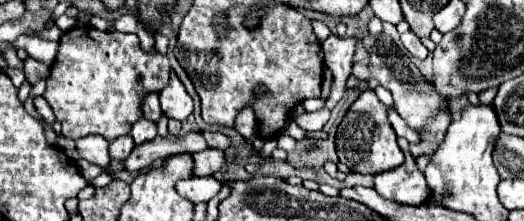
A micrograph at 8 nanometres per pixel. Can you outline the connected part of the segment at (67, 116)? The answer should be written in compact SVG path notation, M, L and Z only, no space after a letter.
M74 27L60 37L60 47L56 59L50 67L50 77L46 79L44 99L52 107L56 119L62 125L62 135L70 139L80 139L86 135L100 135L108 141L114 141L130 133L130 127L142 119L142 101L150 93L160 93L170 79L168 57L158 51L140 49L138 35L132 33L108 33L94 27Z

